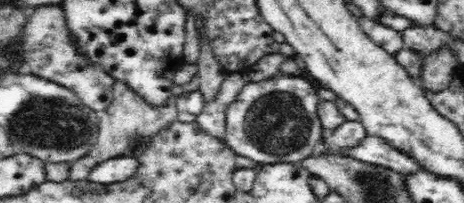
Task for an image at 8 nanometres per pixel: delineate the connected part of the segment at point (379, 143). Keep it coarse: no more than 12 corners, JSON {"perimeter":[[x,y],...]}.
{"perimeter":[[368,135],[348,156],[404,176],[426,170],[411,155]]}

